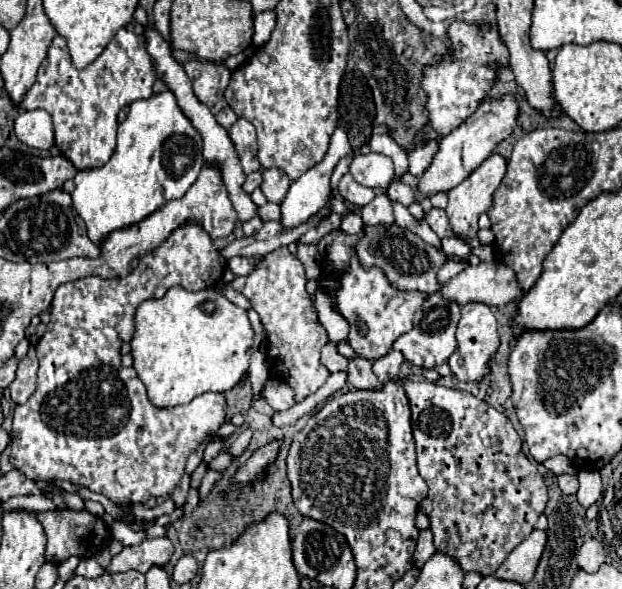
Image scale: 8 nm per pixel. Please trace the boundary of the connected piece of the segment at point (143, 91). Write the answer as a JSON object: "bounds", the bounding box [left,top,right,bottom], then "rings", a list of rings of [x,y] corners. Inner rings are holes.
{"bounds":[20,28,156,170],"rings":[[[126,28],[118,30],[116,40],[112,40],[100,58],[84,70],[74,68],[66,40],[62,36],[54,36],[48,56],[40,64],[38,78],[26,92],[20,110],[44,108],[54,120],[56,146],[78,170],[84,170],[86,166],[102,166],[102,162],[110,158],[114,152],[118,128],[116,116],[120,108],[136,100],[150,98],[154,82],[156,74],[152,60],[146,54],[144,36],[136,36]]]}

